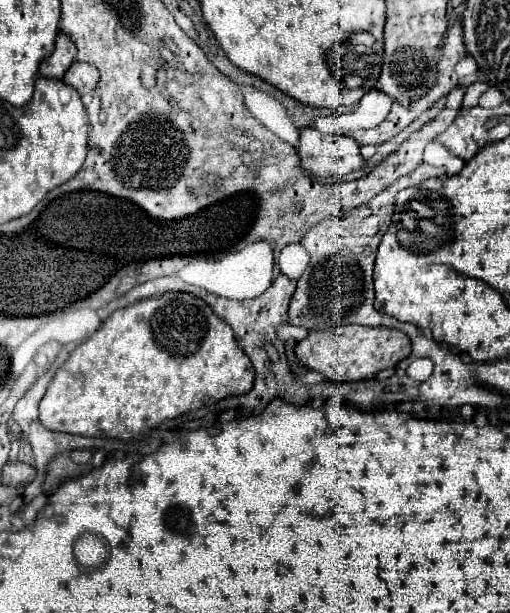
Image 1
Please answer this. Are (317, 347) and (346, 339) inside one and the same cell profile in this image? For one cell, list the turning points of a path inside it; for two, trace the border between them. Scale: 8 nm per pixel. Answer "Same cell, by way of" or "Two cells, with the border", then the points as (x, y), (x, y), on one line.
Same cell, by way of (331, 338)

